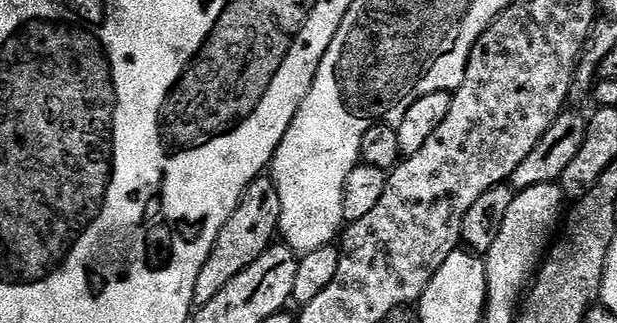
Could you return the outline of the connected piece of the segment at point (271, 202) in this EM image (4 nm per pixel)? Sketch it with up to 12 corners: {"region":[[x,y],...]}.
{"region":[[254,178],[196,276],[208,304],[279,233],[280,192]]}

